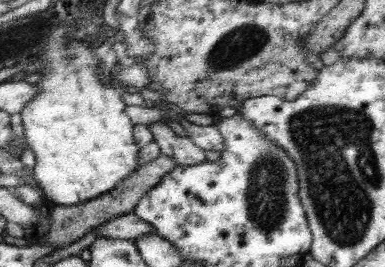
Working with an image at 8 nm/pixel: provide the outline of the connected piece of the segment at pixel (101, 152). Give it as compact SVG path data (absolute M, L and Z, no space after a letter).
M63 21L51 27L45 44L41 46L41 52L37 52L37 73L43 75L41 82L37 84L39 92L20 113L26 143L36 158L33 178L53 206L81 204L112 192L121 180L125 180L139 168L140 160L140 148L134 140L133 124L129 122L130 116L127 116L121 94L117 92L117 88L99 82L99 60L95 58L89 42L69 40L68 28L70 24Z

